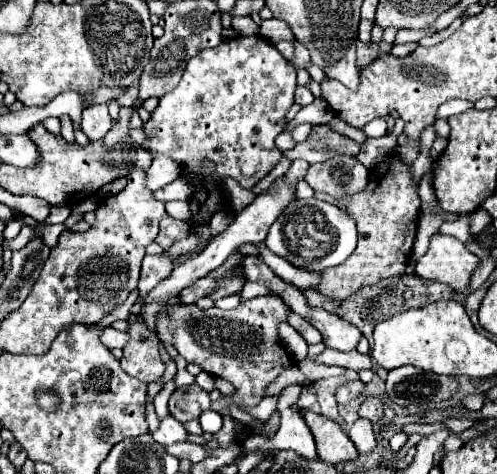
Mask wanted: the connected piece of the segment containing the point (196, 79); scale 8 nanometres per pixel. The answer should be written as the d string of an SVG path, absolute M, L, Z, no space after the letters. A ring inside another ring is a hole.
M235 37L231 41L223 41L213 49L205 49L203 53L197 53L195 57L189 59L185 73L179 81L179 85L163 95L159 99L157 109L151 113L151 119L143 125L147 133L147 147L153 153L167 153L177 163L181 165L181 179L189 181L195 189L197 195L189 201L191 203L191 235L185 241L177 241L167 253L171 257L179 257L183 253L193 251L195 241L197 241L197 231L209 223L211 215L217 211L217 207L223 201L223 179L225 177L235 177L241 187L253 189L261 177L265 177L275 163L281 159L281 151L275 147L275 137L283 131L285 123L283 117L291 109L293 93L297 87L297 77L295 77L295 67L275 49L273 43L269 43L265 37ZM207 157L215 163L217 167L217 181L207 179L201 175L201 165L199 159Z

